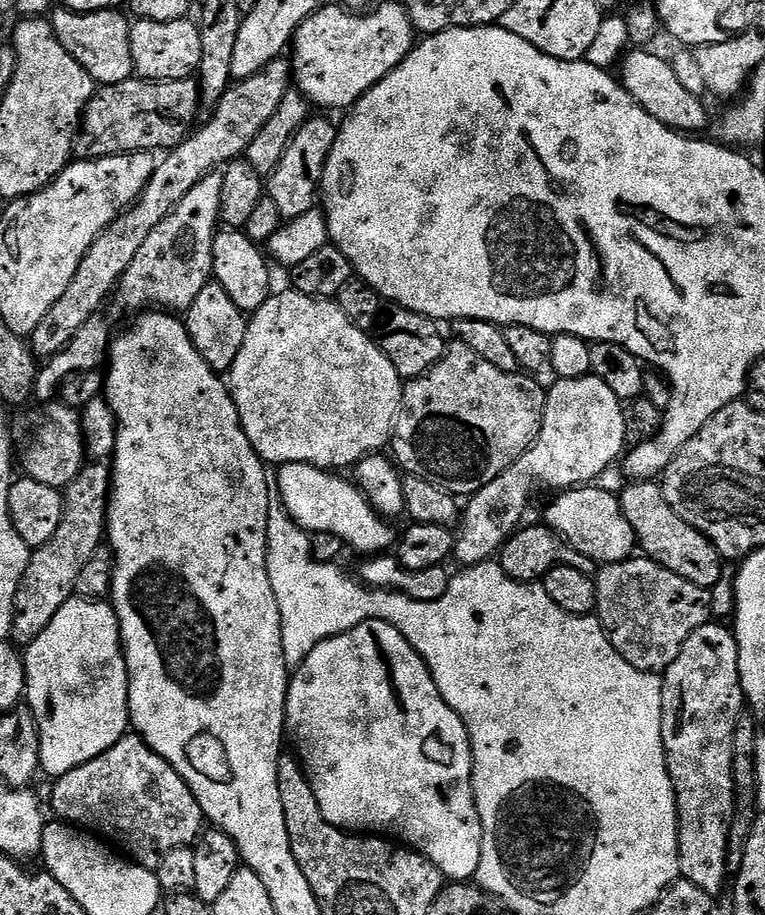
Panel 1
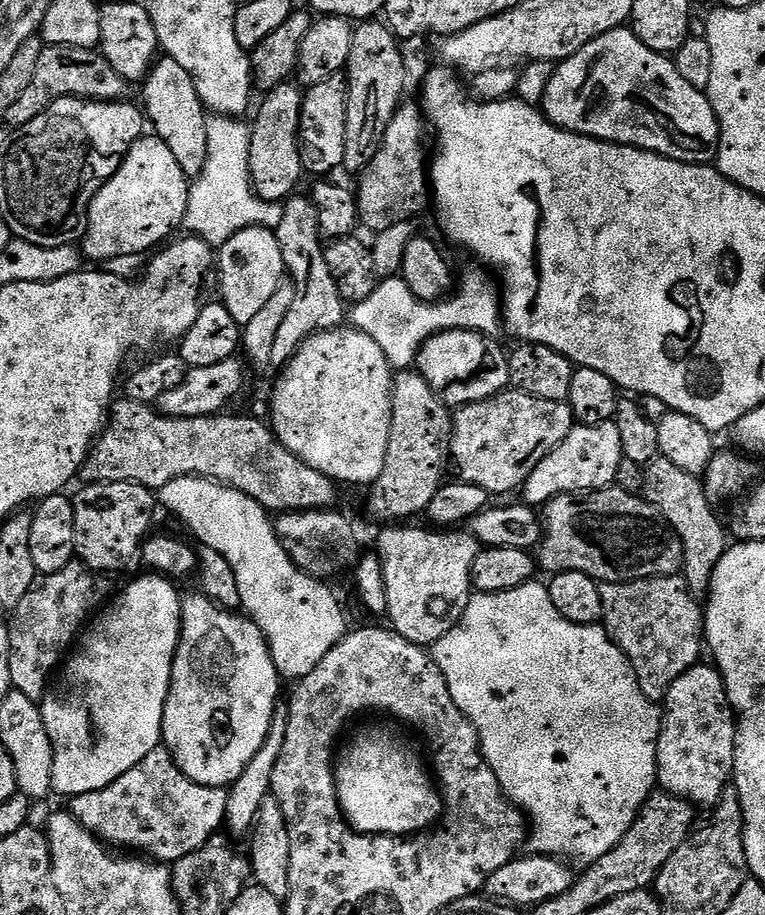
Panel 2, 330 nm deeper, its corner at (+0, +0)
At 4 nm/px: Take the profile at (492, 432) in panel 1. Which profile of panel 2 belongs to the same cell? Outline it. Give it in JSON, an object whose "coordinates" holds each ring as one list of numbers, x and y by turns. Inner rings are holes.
{"coordinates":[[505,390,494,398,482,402,467,404,465,408,455,409,452,417,452,451,451,463,460,471,459,479,466,484,473,484,489,494,512,492,523,489,526,478,558,445,570,434,574,426,570,406,562,400,550,402,546,398,534,398,525,392]]}

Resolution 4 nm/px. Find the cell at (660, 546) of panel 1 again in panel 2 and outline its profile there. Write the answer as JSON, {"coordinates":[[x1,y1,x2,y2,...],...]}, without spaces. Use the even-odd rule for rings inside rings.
{"coordinates":[[609,486,606,488,597,488,595,492,585,492,579,497,577,504,572,504,574,500,573,493,567,492,561,496,555,496,542,508,542,535,538,545,538,564,541,569,544,568,548,574,557,572,577,572,578,574,586,574,590,578,594,578,600,584,620,584,624,580,645,580,646,578,654,578,655,576,674,576,677,575,684,567,684,555,682,554,682,542,676,537,668,523,661,518,660,511,648,503,643,495,627,492,621,486]]}

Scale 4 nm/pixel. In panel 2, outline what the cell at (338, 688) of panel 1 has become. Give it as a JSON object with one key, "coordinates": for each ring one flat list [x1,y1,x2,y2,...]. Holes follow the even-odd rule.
{"coordinates":[[382,729,380,740,352,740,342,748,334,764,336,797,340,799,340,810,344,813,345,821,357,832,382,836,419,834,431,829,441,819,446,804,433,773,426,764,424,769,419,754,394,729]]}

